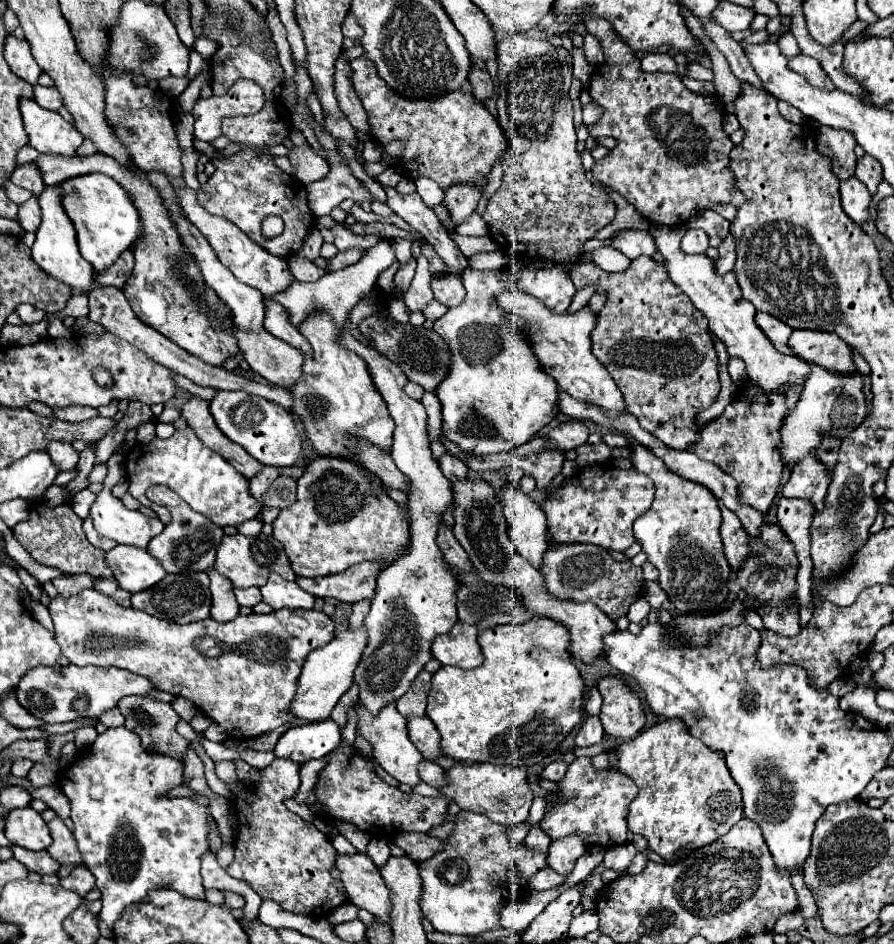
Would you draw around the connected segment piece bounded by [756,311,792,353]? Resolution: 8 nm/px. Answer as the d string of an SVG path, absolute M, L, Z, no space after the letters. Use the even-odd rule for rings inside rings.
M762 311L756 313L756 323L758 323L758 327L766 333L766 337L768 337L782 353L792 353L792 349L788 347L788 337L790 337L792 329L790 329L786 323L782 323L782 321L778 321L776 317L770 317L768 313L762 313Z

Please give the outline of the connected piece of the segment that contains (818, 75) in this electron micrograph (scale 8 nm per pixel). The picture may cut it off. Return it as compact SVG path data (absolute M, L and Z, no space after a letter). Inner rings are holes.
M798 55L798 57L790 59L790 69L796 69L796 73L800 73L802 77L806 77L806 81L810 85L816 85L816 87L828 89L828 91L834 89L834 83L830 81L830 77L822 69L822 65L818 61L814 61L812 57Z

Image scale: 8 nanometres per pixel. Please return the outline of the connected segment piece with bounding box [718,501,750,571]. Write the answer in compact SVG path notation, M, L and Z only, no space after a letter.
M718 501L718 507L722 511L722 541L724 541L724 553L728 563L732 565L732 569L736 571L738 565L742 565L742 557L746 557L746 553L750 551L746 541L746 531L742 529L742 523L738 521L738 517L734 513L730 513L730 509L724 507L722 501Z

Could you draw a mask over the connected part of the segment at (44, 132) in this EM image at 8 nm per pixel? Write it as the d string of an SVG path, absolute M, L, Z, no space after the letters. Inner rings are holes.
M30 99L20 101L20 111L30 145L38 153L76 155L76 149L82 145L84 137L58 111L44 109Z

